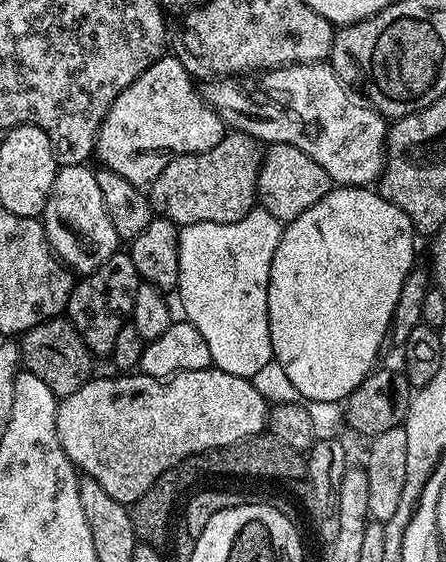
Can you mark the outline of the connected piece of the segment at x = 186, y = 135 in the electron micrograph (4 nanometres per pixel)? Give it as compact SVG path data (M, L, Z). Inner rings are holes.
M165 53L114 101L100 127L94 155L97 160L101 159L103 166L118 173L118 177L144 189L170 161L183 155L206 153L206 149L214 149L225 134L224 120L204 100L201 88L198 83L196 87L183 61Z

